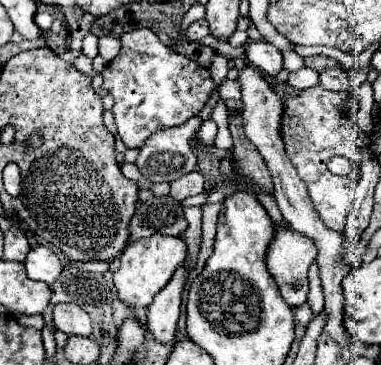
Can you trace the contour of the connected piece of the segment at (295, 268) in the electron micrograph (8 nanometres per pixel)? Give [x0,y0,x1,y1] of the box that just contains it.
[266,226,318,306]

